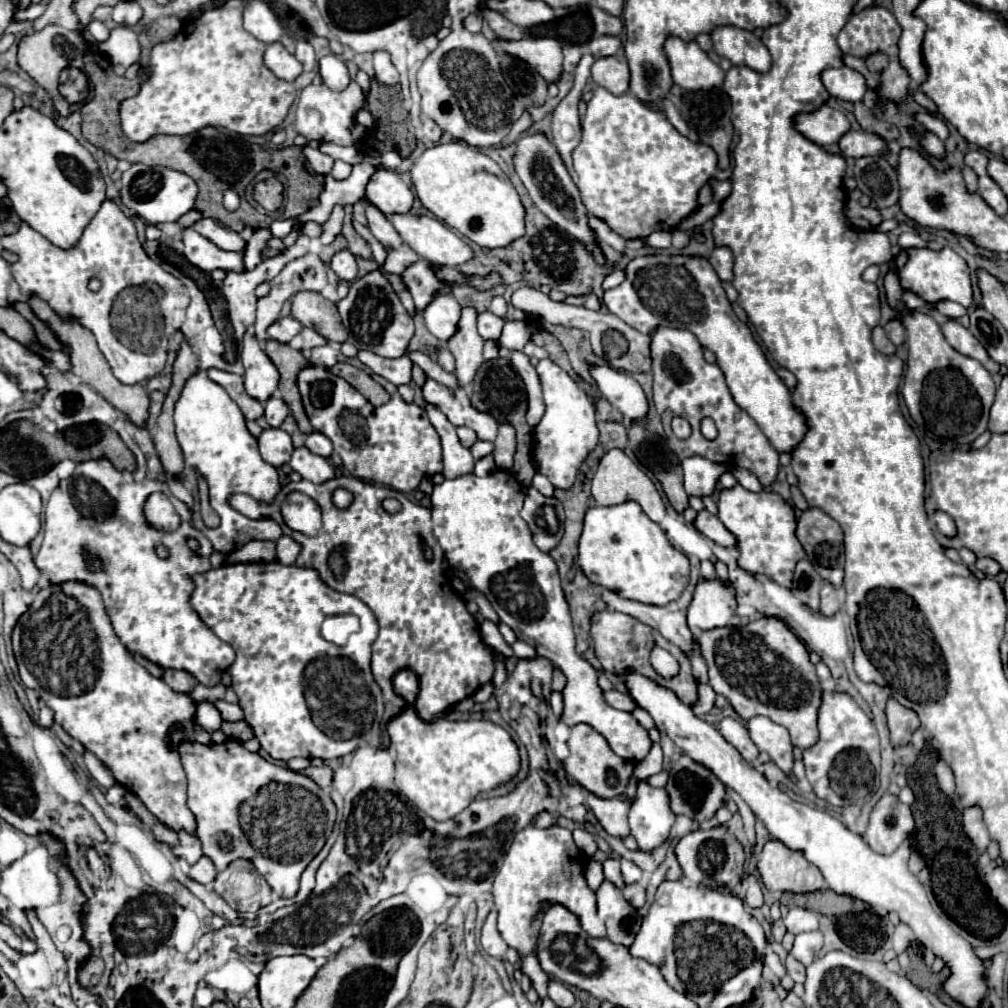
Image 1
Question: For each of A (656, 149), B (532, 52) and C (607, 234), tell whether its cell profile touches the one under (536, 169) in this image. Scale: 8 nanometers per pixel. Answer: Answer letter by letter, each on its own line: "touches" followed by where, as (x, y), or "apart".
A: touches (580, 196)
B: apart
C: touches (589, 225)

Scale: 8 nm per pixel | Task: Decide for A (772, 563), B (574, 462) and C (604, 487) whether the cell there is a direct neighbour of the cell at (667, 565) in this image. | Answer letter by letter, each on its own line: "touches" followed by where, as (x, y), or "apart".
A: apart
B: apart
C: touches (635, 502)

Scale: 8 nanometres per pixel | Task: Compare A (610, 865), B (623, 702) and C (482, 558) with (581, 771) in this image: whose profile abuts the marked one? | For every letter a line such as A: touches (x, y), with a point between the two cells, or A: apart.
A: apart
B: apart
C: touches (605, 740)

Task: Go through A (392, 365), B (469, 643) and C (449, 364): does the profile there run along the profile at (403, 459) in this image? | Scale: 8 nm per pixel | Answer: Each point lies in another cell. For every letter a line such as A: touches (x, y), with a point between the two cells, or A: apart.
A: touches (376, 372)
B: touches (376, 483)
C: apart

